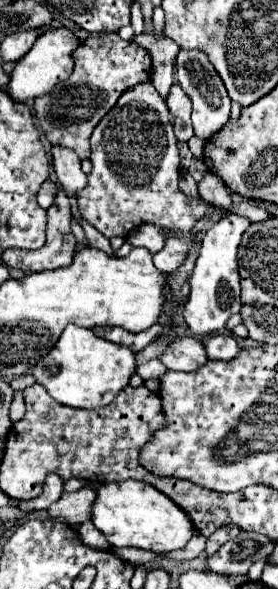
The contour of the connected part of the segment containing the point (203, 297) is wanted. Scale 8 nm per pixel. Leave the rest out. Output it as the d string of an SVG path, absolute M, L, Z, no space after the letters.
M225 215L217 221L203 237L201 251L195 263L193 273L187 277L191 287L189 303L185 305L183 317L189 329L195 335L211 335L225 327L227 319L241 309L241 289L239 289L239 265L237 265L237 247L241 243L241 235L251 225L249 219L239 215Z

